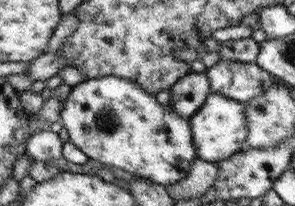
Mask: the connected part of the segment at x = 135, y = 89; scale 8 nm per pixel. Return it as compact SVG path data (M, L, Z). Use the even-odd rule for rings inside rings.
M97 77L72 86L62 101L58 121L66 129L68 141L80 149L88 160L93 159L108 167L118 167L138 178L164 187L180 181L197 158L188 119L174 114L171 105L160 106L155 96L146 93L139 84L121 77Z

